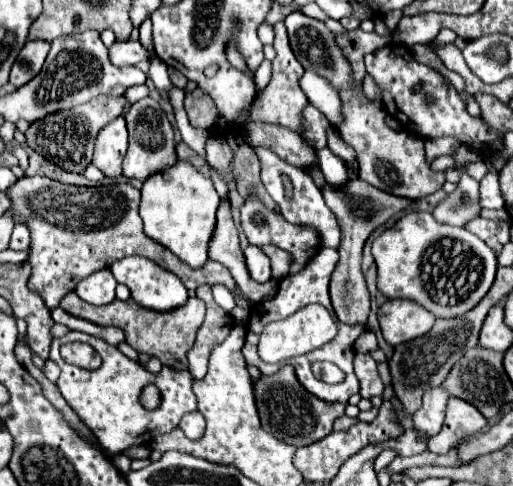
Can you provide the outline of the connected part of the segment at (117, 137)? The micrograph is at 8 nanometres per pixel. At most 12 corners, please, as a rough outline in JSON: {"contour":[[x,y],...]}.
{"contour":[[122,116],[100,130],[92,164],[122,176],[128,131]]}

